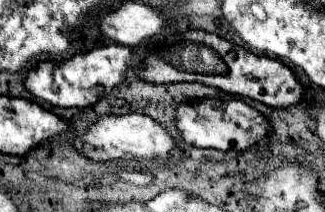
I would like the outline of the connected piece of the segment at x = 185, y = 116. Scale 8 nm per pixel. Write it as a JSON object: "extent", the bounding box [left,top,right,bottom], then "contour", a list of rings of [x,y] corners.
{"extent":[176,98,264,150],"contour":[[[210,98],[198,102],[186,102],[176,108],[176,128],[186,144],[198,148],[216,148],[216,150],[246,150],[260,138],[264,138],[264,126],[260,126],[254,118],[260,115],[254,108],[244,104],[242,100],[224,100],[224,110],[214,110],[214,102]]]}

